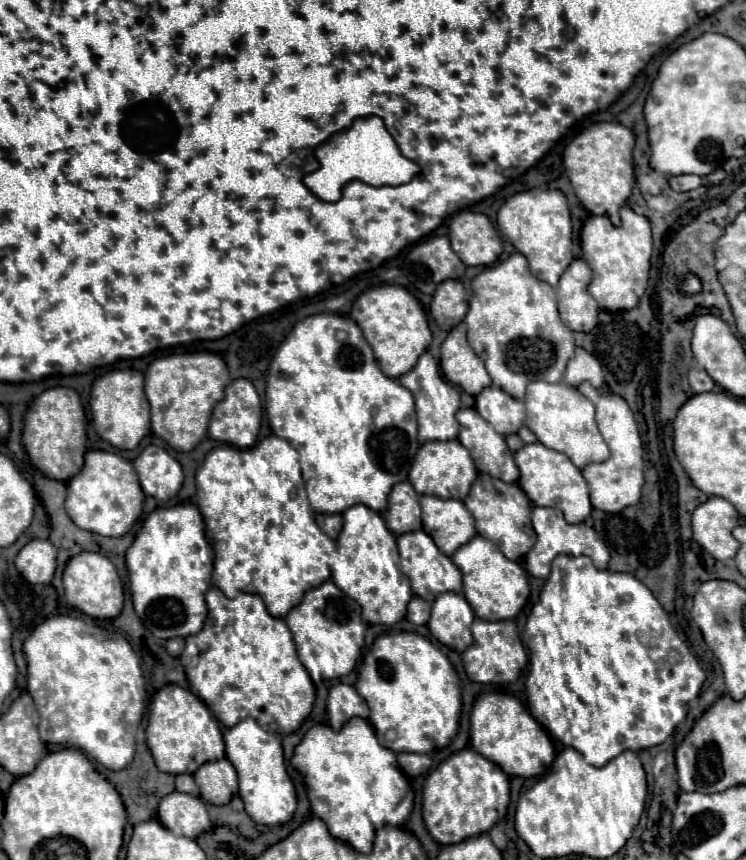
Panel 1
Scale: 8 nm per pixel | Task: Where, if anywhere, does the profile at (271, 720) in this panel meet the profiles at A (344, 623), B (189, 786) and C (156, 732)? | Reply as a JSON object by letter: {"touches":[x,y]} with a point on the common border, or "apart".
{"A":{"touches":[297,652]},"B":"apart","C":{"touches":[207,705]}}

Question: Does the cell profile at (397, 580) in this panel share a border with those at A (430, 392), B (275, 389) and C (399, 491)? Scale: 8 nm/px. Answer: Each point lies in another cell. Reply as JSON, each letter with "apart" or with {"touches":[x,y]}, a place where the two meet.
{"A":"apart","B":{"touches":[365,505]},"C":{"touches":[387,526]}}

